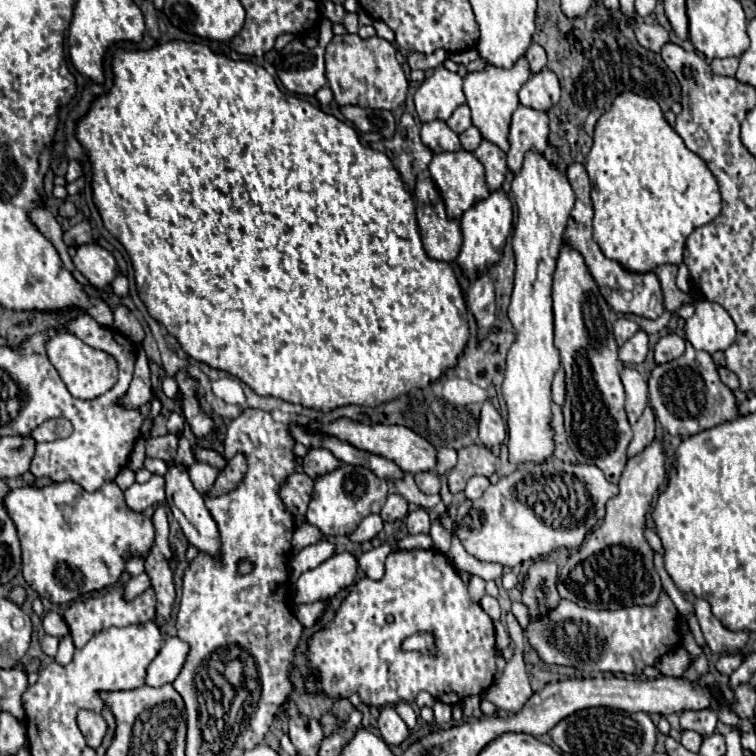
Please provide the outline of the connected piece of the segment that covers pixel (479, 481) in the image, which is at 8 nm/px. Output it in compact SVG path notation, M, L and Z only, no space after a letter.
M473 476L465 486L465 496L469 500L477 500L477 498L481 498L481 494L485 492L487 486L489 486L489 480L485 476Z

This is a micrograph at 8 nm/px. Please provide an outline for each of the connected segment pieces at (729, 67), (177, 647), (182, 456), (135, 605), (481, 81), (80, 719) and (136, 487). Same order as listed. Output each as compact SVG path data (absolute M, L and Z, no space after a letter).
M713 58L711 70L715 74L721 74L721 76L735 76L737 64L739 64L737 58Z
M177 636L167 638L163 648L159 650L157 658L147 668L145 684L153 686L153 688L159 688L159 686L163 686L167 682L171 684L179 676L187 656L189 656L189 644L187 642L183 642Z
M182 435L178 436L178 440L179 445L174 460L175 462L189 468L191 465L195 463L195 458L191 449L191 445L189 441Z
M125 584L113 588L113 590L107 590L105 594L97 596L97 598L87 598L87 600L75 600L71 602L65 612L63 612L63 618L71 630L71 636L73 636L73 642L77 648L85 646L89 642L89 638L105 628L111 628L111 626L129 626L129 624L145 624L145 622L151 622L153 616L155 616L155 606L157 606L157 596L155 596L155 590L149 586L143 594L139 594L137 598L133 600L125 600Z
M521 56L511 68L499 68L493 64L485 64L483 70L479 72L467 72L463 78L463 90L467 96L467 104L471 108L471 116L473 116L473 126L479 128L481 136L493 144L497 144L503 152L509 150L509 142L507 142L507 132L509 132L509 122L511 122L511 114L515 112L515 108L519 106L519 98L517 92L519 88L529 80L531 70L529 70L529 62L525 56Z
M81 710L79 716L77 716L77 724L79 724L83 736L87 738L87 744L89 744L91 748L99 748L103 736L105 736L107 730L109 730L109 726L107 726L107 722L103 720L103 716L97 714L97 712Z
M153 476L145 484L133 484L125 490L125 502L133 512L143 512L165 500L165 480L163 476Z

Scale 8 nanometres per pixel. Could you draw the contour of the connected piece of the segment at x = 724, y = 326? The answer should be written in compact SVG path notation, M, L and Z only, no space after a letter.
M699 300L695 314L685 322L685 334L697 350L713 354L717 350L727 350L735 342L737 328L721 304Z

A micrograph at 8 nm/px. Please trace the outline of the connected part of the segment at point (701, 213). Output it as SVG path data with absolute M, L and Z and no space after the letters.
M625 92L621 96L617 96L617 100L613 100L613 108L609 112L605 112L597 126L595 126L595 134L593 134L593 146L591 146L591 152L587 154L587 174L589 174L589 180L591 180L591 198L593 198L593 208L595 208L595 218L593 218L593 240L599 244L599 248L603 250L603 254L609 258L609 260L615 260L619 262L625 270L629 272L637 272L637 274L643 274L643 272L655 272L659 266L663 264L681 264L683 260L683 248L685 248L685 240L687 236L699 228L699 226L705 226L709 224L719 212L721 212L721 196L719 196L719 188L717 188L717 182L713 178L713 174L709 172L707 164L691 150L685 148L681 136L667 124L659 104L653 100L653 98L643 98L643 96L637 96L633 92Z

